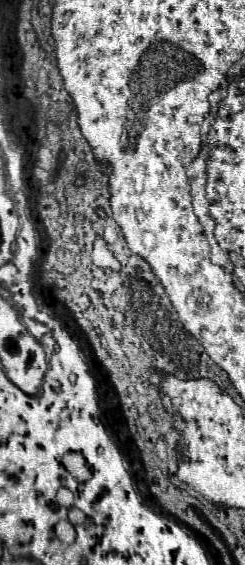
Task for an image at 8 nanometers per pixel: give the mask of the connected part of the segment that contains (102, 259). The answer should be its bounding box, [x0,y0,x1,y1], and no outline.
[91,238,119,270]

